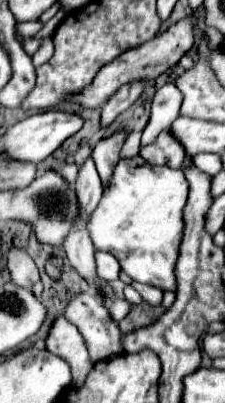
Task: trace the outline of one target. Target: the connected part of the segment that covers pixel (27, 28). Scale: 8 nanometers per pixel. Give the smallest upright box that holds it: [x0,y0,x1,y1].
[18,20,44,38]

